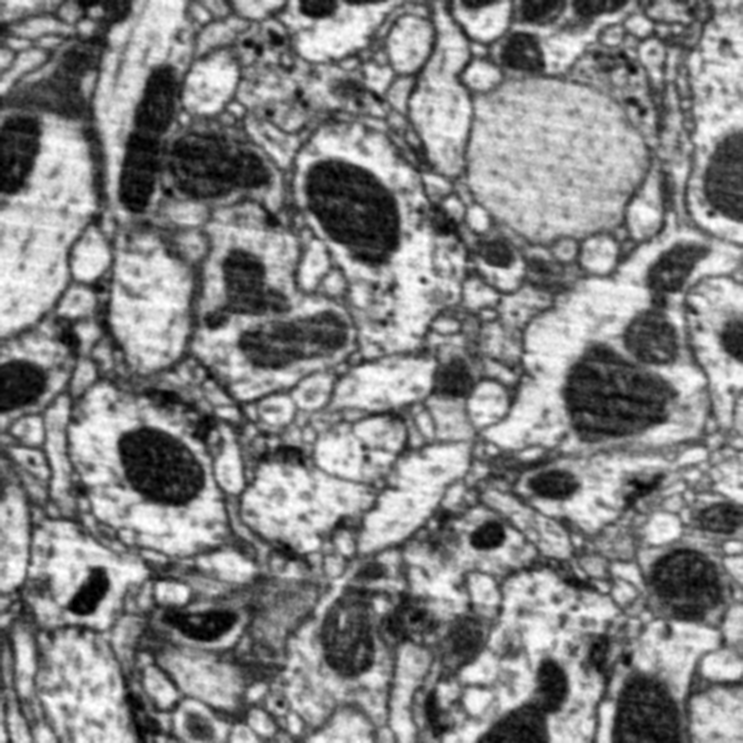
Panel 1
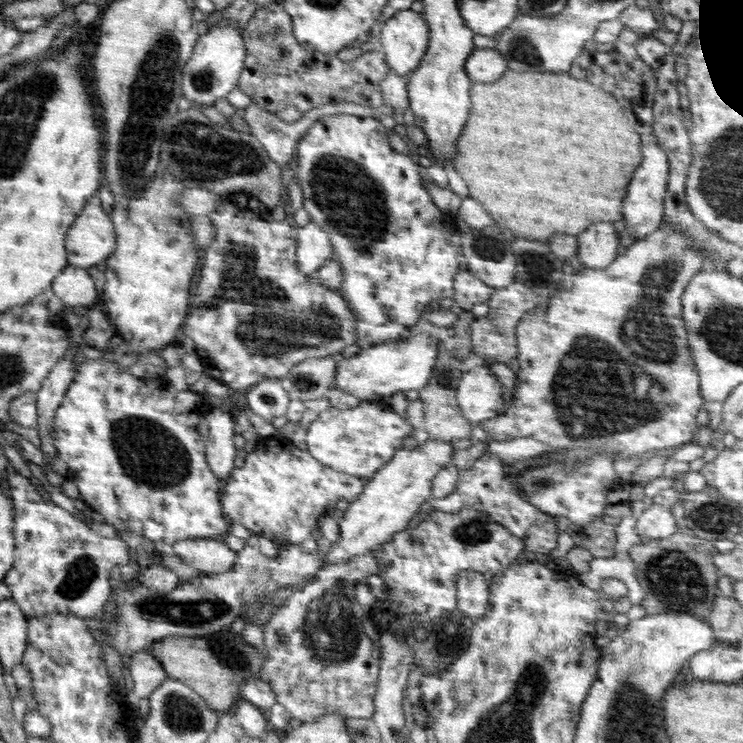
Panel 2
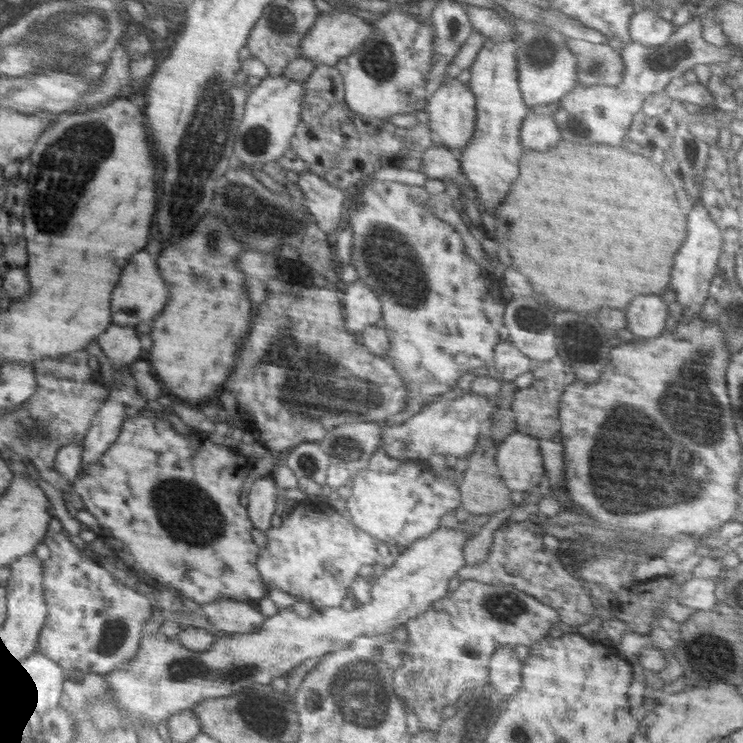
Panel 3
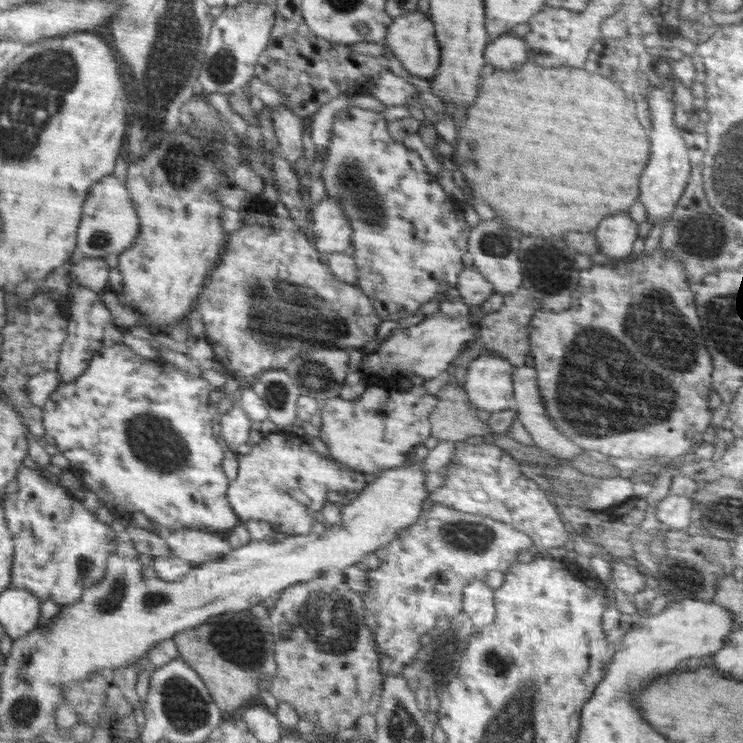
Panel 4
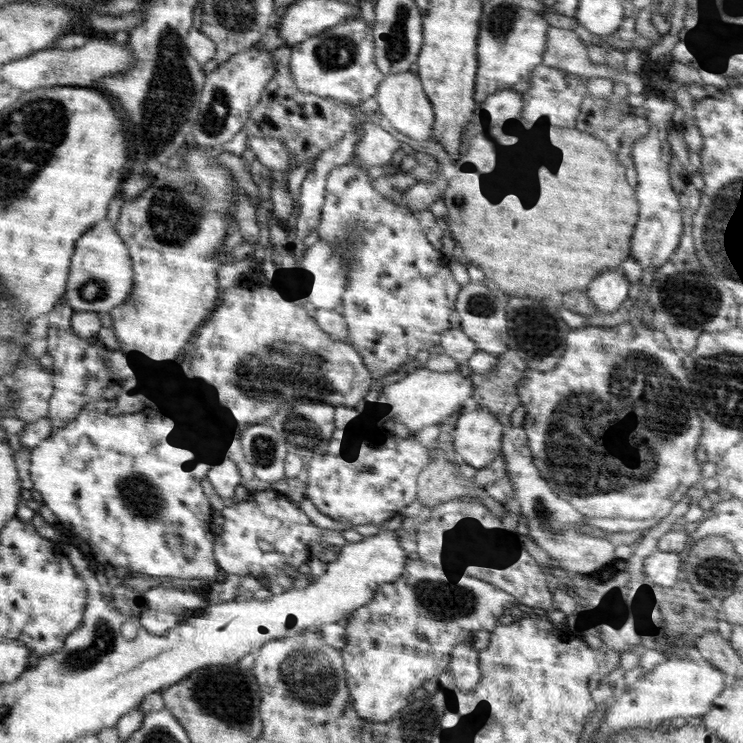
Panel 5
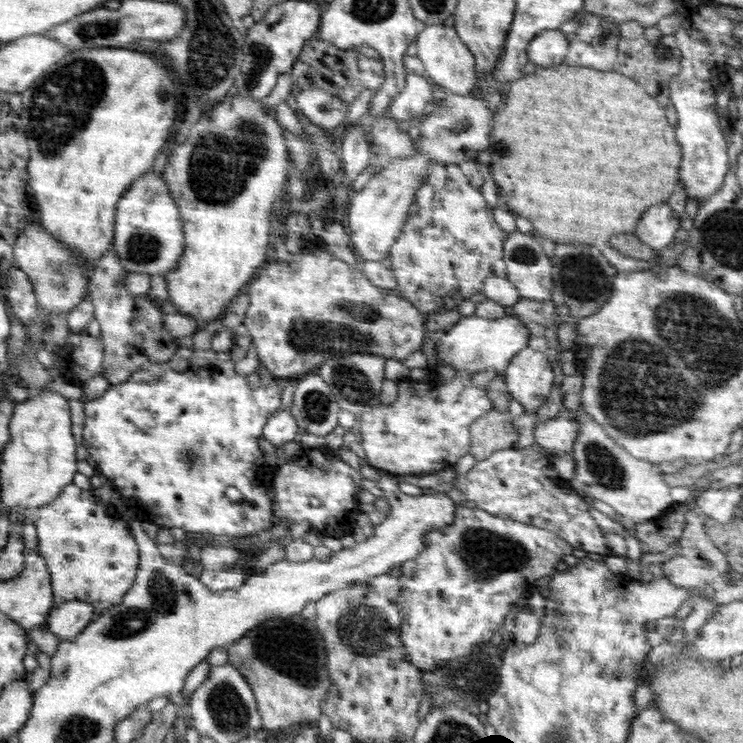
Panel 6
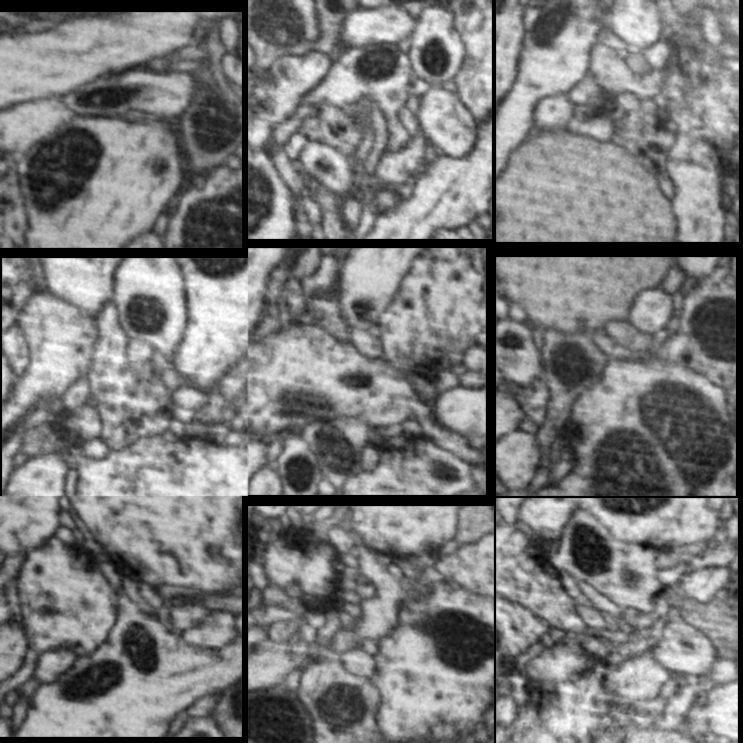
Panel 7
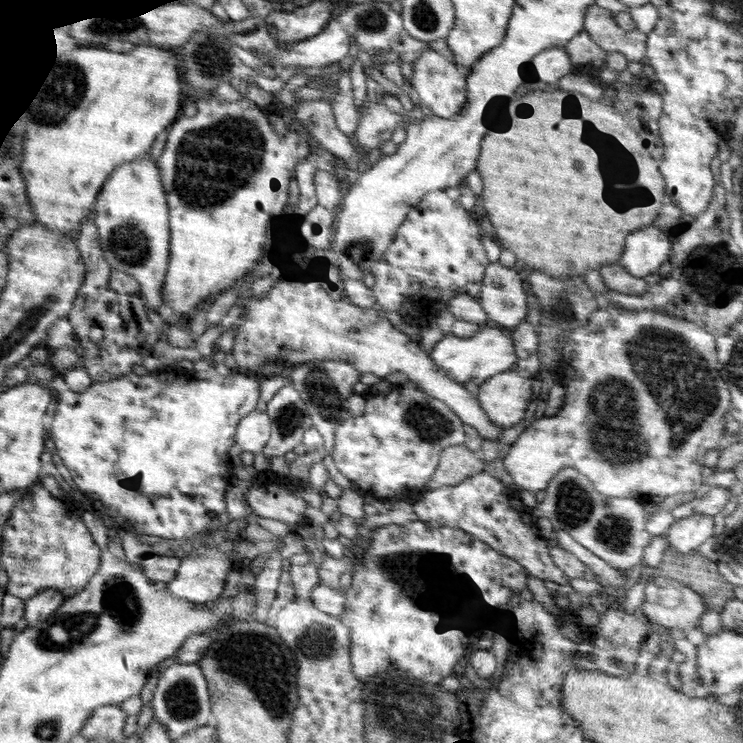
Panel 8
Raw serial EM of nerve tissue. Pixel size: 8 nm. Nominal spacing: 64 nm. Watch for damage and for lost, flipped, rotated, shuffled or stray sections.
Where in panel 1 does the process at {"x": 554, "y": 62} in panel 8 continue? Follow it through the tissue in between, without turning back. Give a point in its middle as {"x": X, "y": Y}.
{"x": 482, "y": 75}

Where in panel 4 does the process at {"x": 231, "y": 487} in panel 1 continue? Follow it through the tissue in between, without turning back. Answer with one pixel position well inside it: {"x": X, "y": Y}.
{"x": 237, "y": 428}

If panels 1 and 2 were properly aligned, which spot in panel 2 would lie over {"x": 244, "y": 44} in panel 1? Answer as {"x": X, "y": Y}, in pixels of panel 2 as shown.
{"x": 242, "y": 33}

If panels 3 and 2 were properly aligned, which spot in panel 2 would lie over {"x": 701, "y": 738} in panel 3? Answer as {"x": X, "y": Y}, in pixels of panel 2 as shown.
{"x": 670, "y": 661}

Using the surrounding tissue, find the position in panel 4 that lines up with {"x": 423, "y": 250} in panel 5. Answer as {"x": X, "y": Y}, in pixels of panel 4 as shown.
{"x": 435, "y": 191}

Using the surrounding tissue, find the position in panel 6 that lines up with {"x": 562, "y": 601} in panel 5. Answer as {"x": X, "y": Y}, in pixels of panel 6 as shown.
{"x": 618, "y": 546}

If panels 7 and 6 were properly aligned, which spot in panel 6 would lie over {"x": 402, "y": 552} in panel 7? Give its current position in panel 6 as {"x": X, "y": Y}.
{"x": 416, "y": 472}

